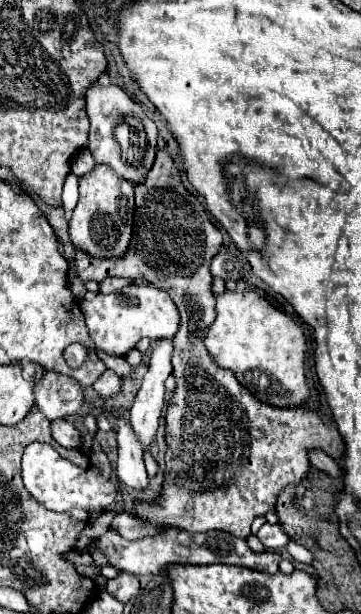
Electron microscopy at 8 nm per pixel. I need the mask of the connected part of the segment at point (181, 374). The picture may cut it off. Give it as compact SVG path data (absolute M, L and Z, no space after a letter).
M158 149L156 159L146 175L142 185L134 185L136 207L134 207L134 233L130 249L118 259L100 259L90 257L88 253L78 251L74 267L82 281L102 281L106 277L126 277L126 279L146 279L148 283L164 289L178 313L180 327L174 335L174 355L172 355L172 375L176 377L174 395L166 407L166 469L164 483L158 501L134 501L134 517L144 523L158 525L164 529L182 529L190 533L202 533L210 529L232 533L234 537L246 539L250 535L250 525L256 515L264 515L274 509L280 489L286 485L302 481L306 477L310 461L308 449L322 449L332 459L342 461L342 437L334 425L326 425L312 409L298 405L302 409L272 409L270 405L258 403L254 395L242 387L234 373L220 369L210 361L210 355L204 347L204 329L216 317L216 301L212 293L212 275L210 261L222 245L222 233L210 221L204 203L192 195L180 179L180 171L174 167L174 161L168 151Z

